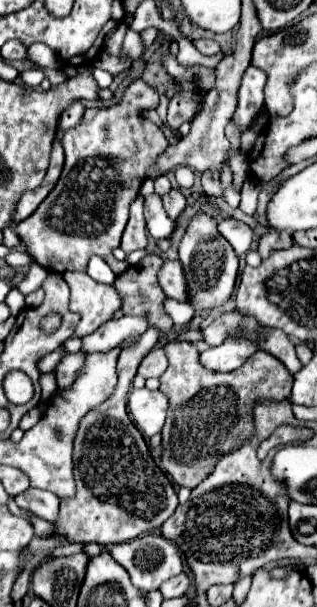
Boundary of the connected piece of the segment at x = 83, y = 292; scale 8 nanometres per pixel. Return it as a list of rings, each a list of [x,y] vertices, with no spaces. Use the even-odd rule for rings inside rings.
[[[63,274],[71,288],[69,310],[81,314],[81,322],[77,324],[77,338],[95,330],[95,320],[109,320],[113,312],[121,308],[121,296],[113,290],[113,286],[95,282],[87,274]]]

